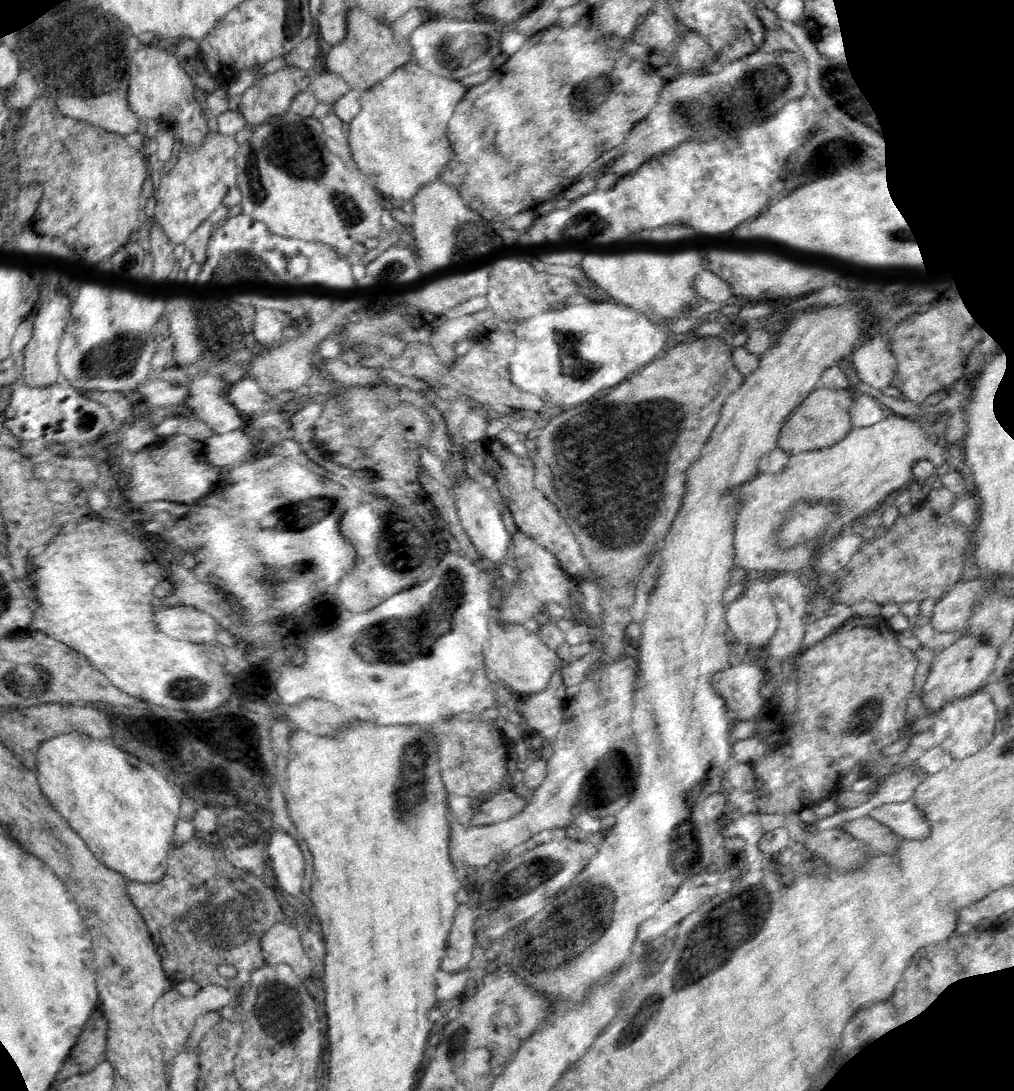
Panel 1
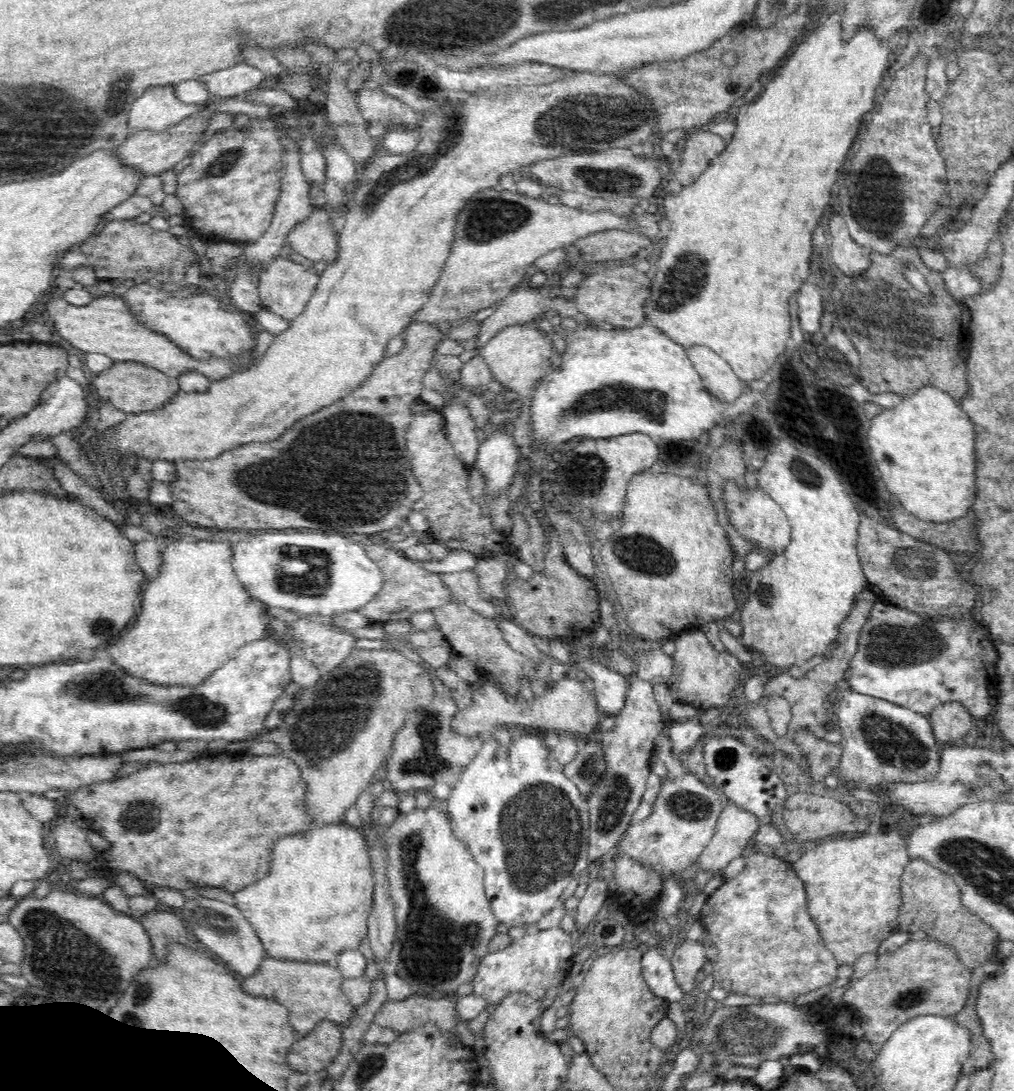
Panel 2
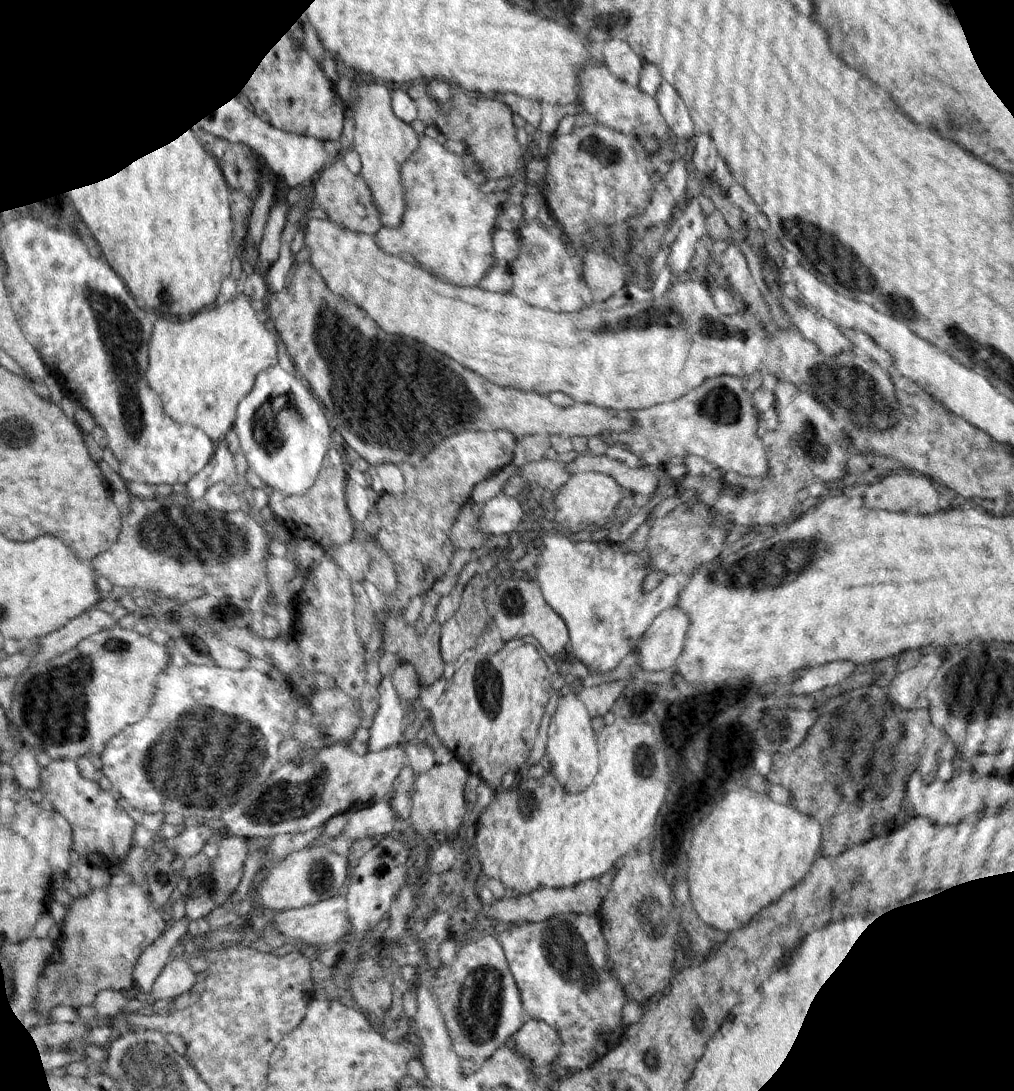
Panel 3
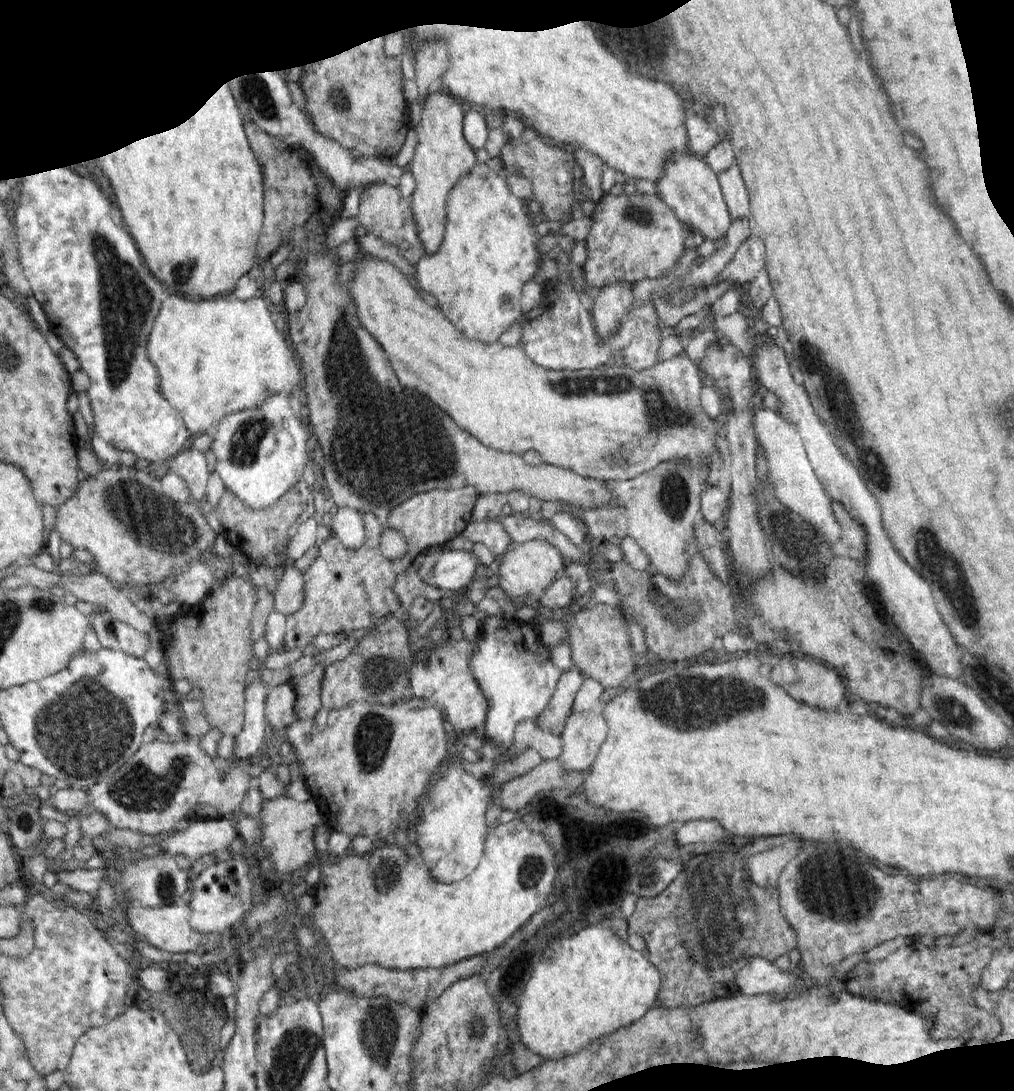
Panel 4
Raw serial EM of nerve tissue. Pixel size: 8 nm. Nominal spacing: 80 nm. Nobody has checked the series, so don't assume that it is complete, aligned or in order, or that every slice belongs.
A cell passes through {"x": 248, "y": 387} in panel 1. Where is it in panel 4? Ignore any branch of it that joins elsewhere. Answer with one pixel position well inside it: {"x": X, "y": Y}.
{"x": 255, "y": 692}

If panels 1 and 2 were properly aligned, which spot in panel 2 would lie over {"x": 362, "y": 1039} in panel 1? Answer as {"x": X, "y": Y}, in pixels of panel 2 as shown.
{"x": 813, "y": 129}

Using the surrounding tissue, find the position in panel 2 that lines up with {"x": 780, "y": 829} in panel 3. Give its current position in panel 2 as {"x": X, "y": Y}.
{"x": 918, "y": 422}

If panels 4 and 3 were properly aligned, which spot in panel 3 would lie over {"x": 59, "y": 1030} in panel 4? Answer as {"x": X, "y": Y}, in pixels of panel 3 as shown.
{"x": 246, "y": 1058}

